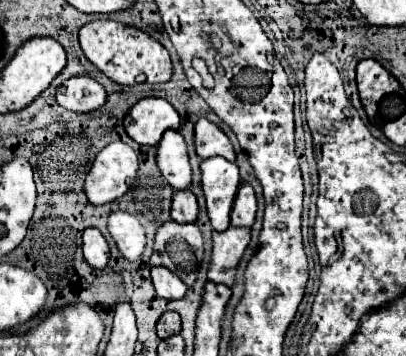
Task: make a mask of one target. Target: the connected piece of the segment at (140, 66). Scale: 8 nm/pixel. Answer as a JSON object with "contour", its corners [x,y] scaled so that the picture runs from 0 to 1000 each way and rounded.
{"contour":[[[224,59],[195,87],[195,121],[209,160],[293,239],[328,244],[342,205],[362,211],[362,233],[406,233],[421,222],[426,188],[411,138],[333,76],[313,76],[288,59]]]}

